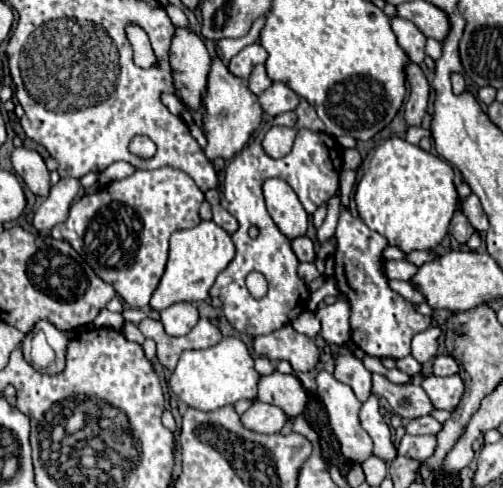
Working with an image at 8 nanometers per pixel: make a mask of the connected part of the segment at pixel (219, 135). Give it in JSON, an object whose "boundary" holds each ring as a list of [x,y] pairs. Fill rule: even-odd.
{"boundary":[[[218,56],[214,58],[212,70],[208,74],[208,94],[204,98],[204,106],[204,130],[208,138],[204,152],[210,162],[214,162],[218,156],[232,158],[238,154],[262,122],[262,106],[258,102],[258,96],[252,94],[248,82],[244,78],[236,78]]]}

